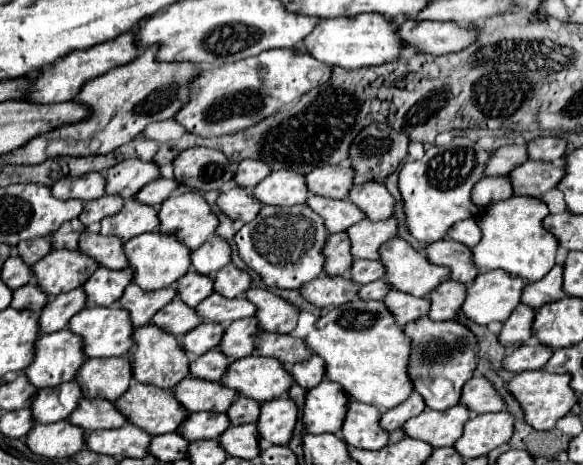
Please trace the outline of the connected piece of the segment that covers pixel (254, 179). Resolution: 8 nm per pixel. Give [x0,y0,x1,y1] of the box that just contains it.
[233,159,271,189]

